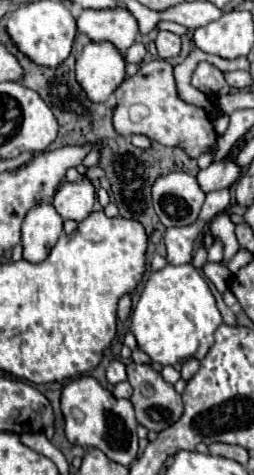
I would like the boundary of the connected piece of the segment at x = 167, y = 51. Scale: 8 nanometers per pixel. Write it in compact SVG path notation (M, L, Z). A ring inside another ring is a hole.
M158 31L156 49L158 49L160 59L172 59L172 57L178 57L180 55L182 41L180 41L178 35L174 35L170 31Z

